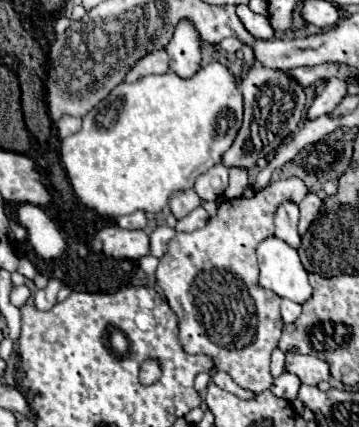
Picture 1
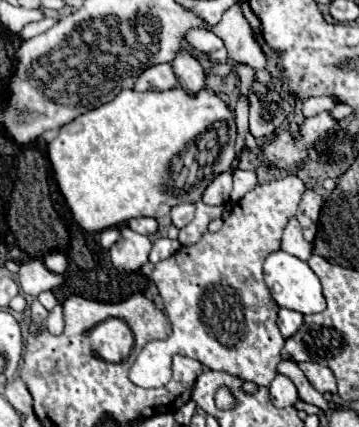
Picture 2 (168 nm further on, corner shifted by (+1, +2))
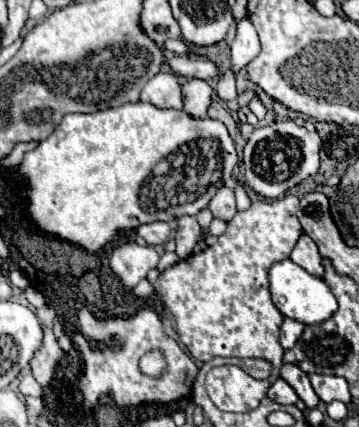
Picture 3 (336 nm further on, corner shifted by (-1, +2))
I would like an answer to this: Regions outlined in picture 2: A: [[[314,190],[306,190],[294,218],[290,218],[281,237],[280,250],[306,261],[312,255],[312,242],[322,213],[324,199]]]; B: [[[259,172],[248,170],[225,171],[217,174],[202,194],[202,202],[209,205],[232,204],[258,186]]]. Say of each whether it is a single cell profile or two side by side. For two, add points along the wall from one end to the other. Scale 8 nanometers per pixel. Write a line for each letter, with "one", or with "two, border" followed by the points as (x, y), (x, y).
A: two, border (296, 217), (302, 236), (311, 243)
B: two, border (232, 171), (231, 187), (229, 203)

